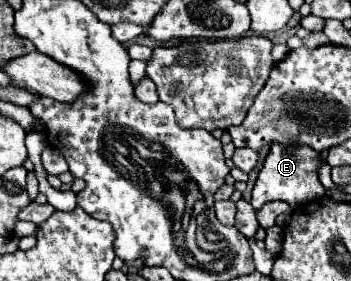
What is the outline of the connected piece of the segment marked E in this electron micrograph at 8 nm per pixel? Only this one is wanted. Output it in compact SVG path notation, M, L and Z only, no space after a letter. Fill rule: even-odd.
M272 142L270 144L270 152L264 160L262 170L258 172L258 180L254 184L252 190L252 200L250 204L260 210L260 206L264 206L266 202L272 200L282 200L286 204L290 204L292 208L304 204L304 202L312 202L316 198L322 198L326 194L324 186L318 180L318 170L324 164L324 160L320 158L320 152L316 152L314 148L310 148L308 144L280 144L280 142Z

